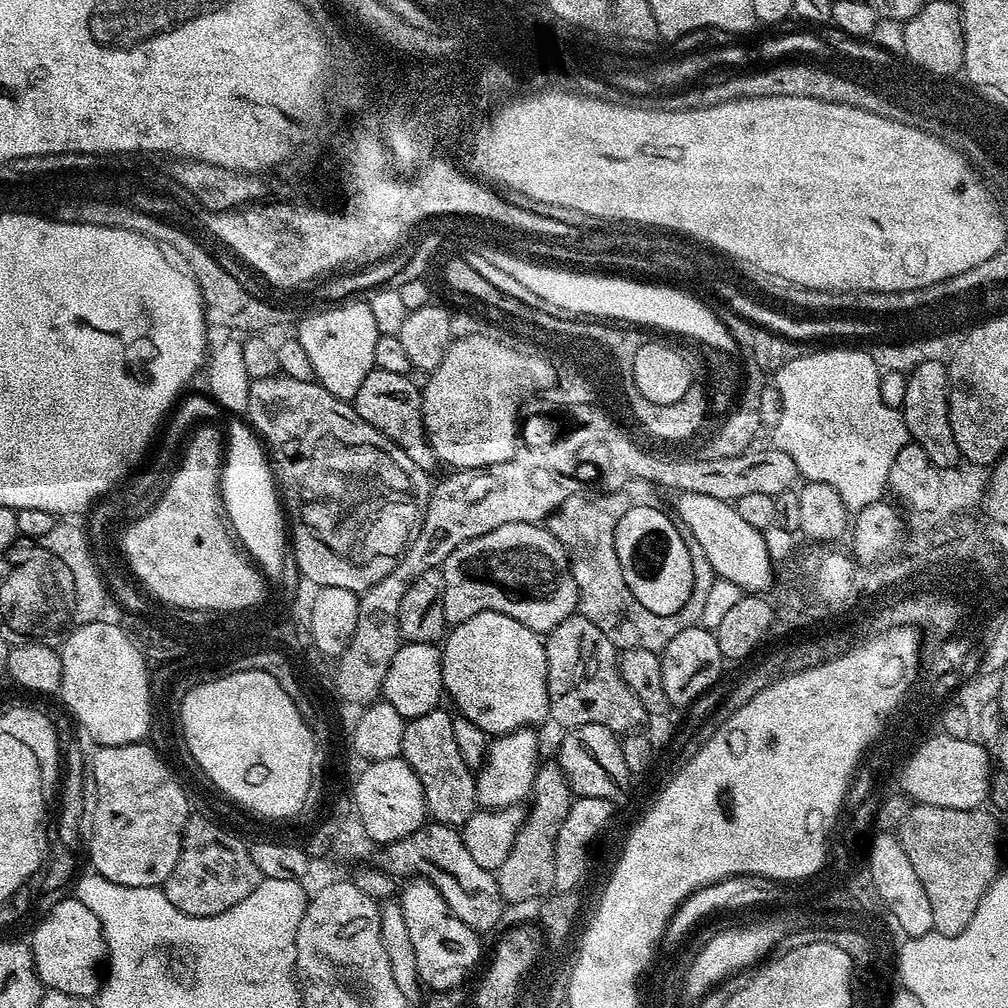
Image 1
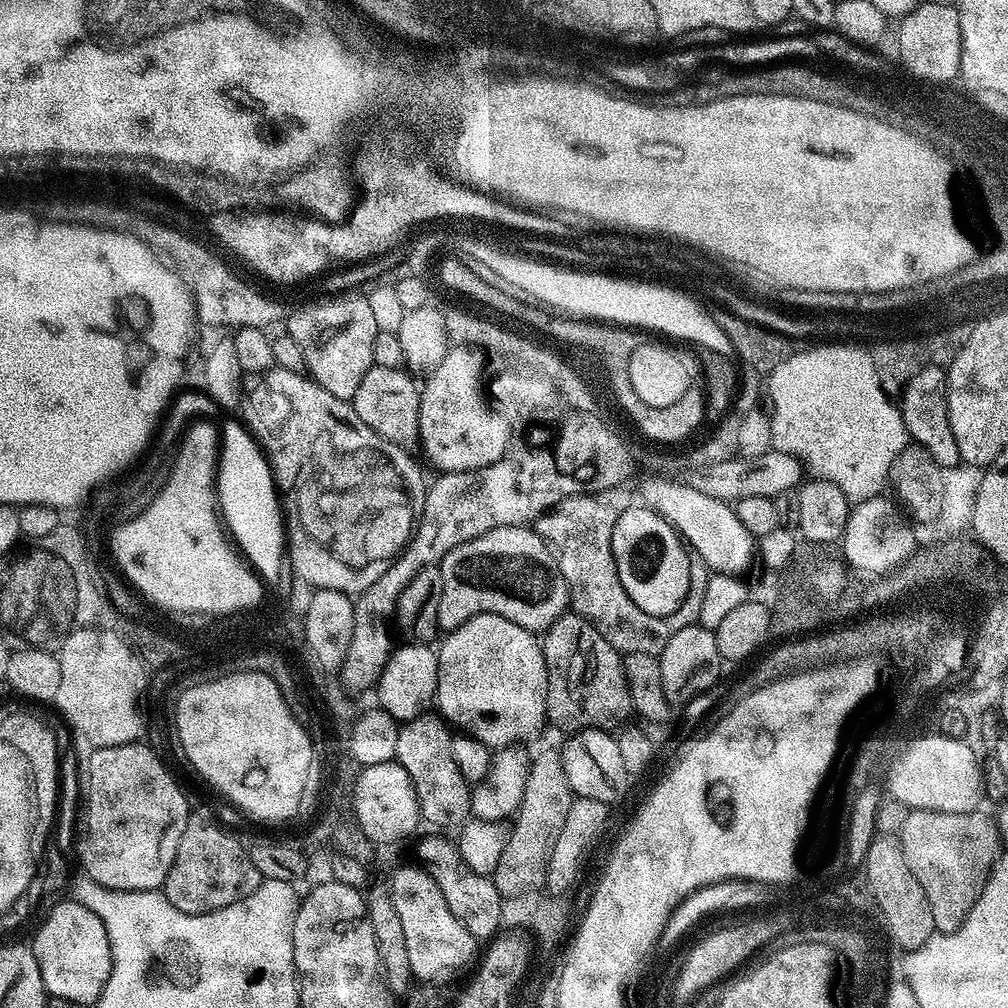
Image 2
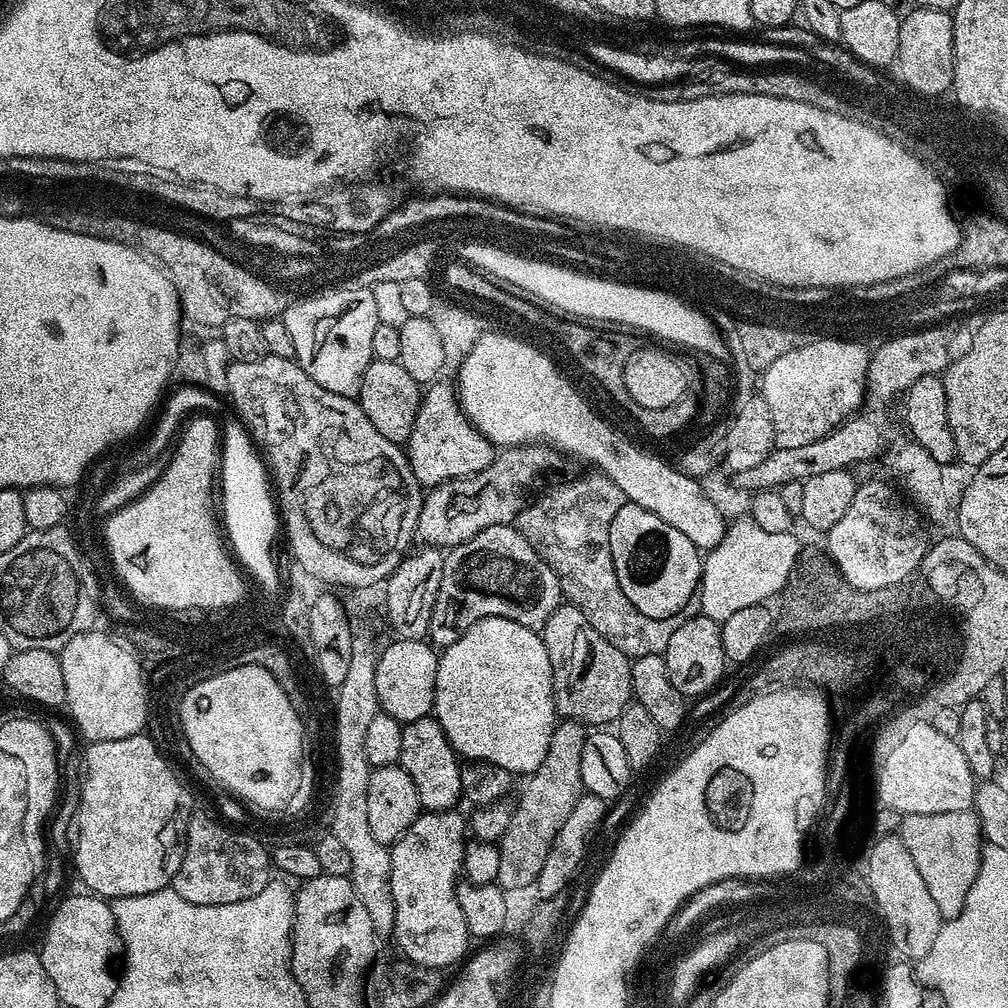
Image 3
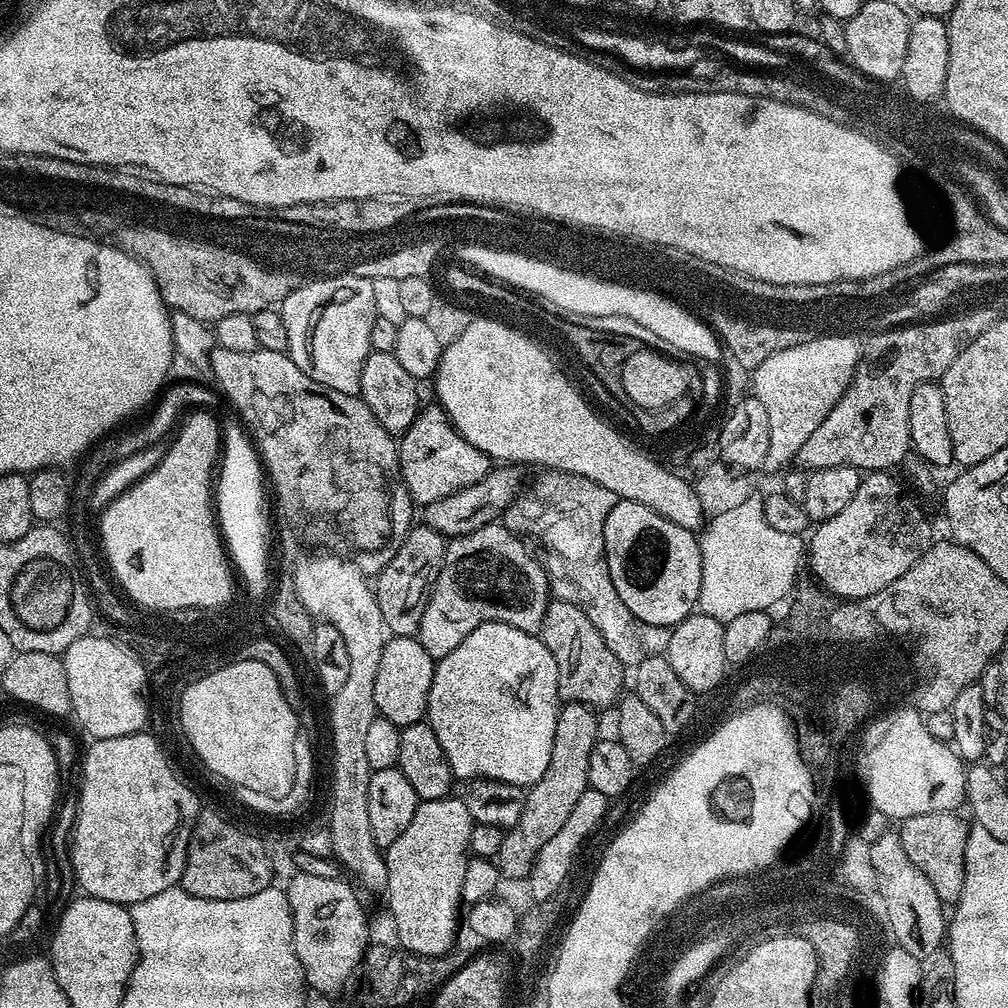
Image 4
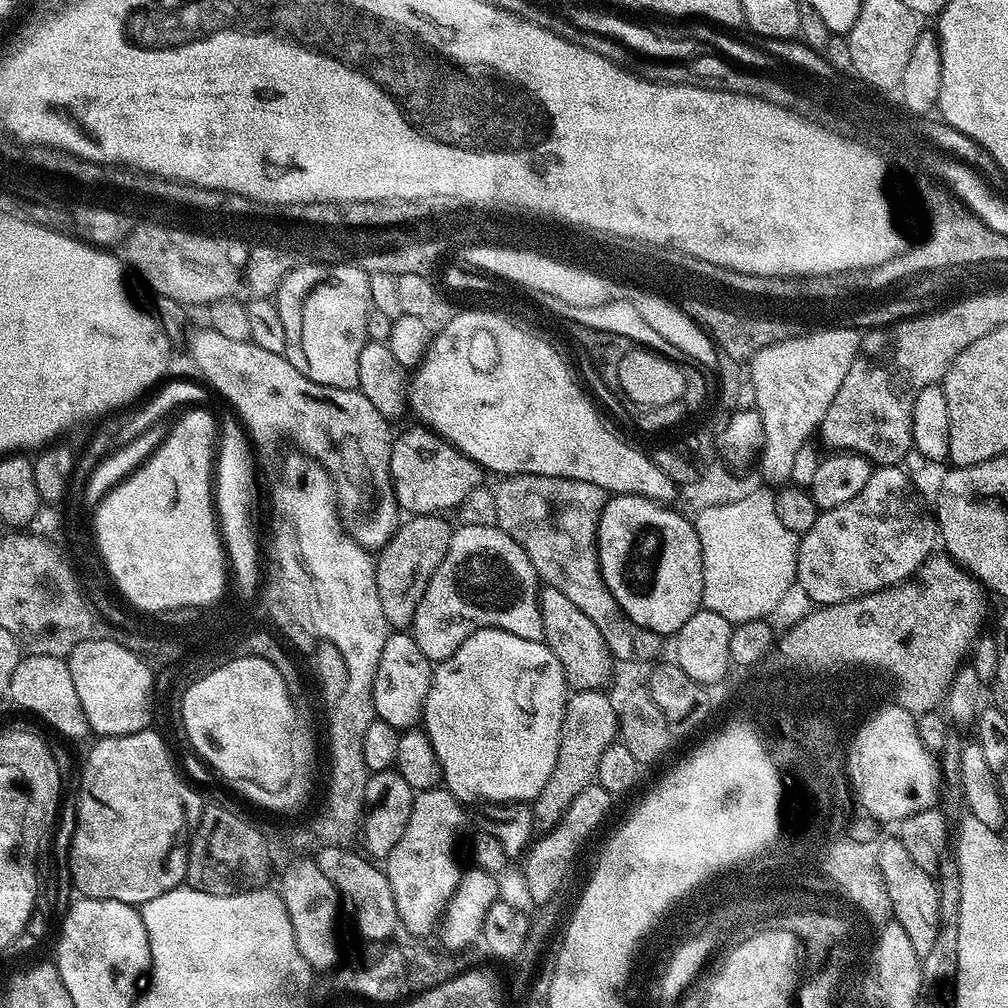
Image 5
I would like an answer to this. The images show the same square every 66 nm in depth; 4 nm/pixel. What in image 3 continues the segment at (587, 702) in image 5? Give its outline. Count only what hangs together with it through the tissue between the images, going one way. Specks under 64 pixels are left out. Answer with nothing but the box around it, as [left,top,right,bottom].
[496,719,586,894]

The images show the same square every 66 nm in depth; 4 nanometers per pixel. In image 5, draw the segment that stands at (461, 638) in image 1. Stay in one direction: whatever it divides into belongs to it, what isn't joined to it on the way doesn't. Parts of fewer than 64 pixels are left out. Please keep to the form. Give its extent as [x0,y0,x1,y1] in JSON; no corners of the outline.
[423,628,570,802]

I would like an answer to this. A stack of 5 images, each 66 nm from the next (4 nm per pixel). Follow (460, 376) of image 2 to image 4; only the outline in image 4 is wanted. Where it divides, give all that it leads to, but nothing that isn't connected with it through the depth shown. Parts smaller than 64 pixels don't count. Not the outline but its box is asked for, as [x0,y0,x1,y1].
[398,406,494,506]

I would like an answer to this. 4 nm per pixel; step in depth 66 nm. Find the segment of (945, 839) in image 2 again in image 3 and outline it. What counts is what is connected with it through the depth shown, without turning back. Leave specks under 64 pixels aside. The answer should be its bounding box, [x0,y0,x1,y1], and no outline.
[898,811,982,921]

